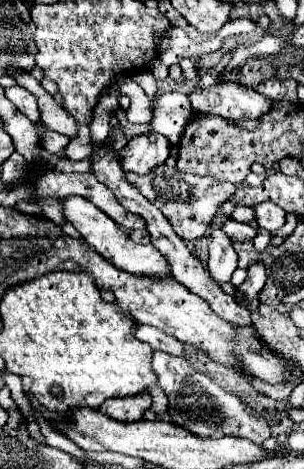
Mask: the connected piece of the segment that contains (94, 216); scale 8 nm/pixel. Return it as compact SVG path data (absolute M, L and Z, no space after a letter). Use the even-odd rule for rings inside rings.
M72 195L60 201L62 203L62 213L64 219L70 221L76 231L100 253L104 255L110 263L114 263L116 267L134 273L134 275L168 275L170 267L168 261L160 255L160 251L156 251L156 247L152 245L136 245L132 243L130 235L126 231L122 231L116 221L112 221L108 215L104 215L104 211L100 211L96 205L92 205L88 199Z

